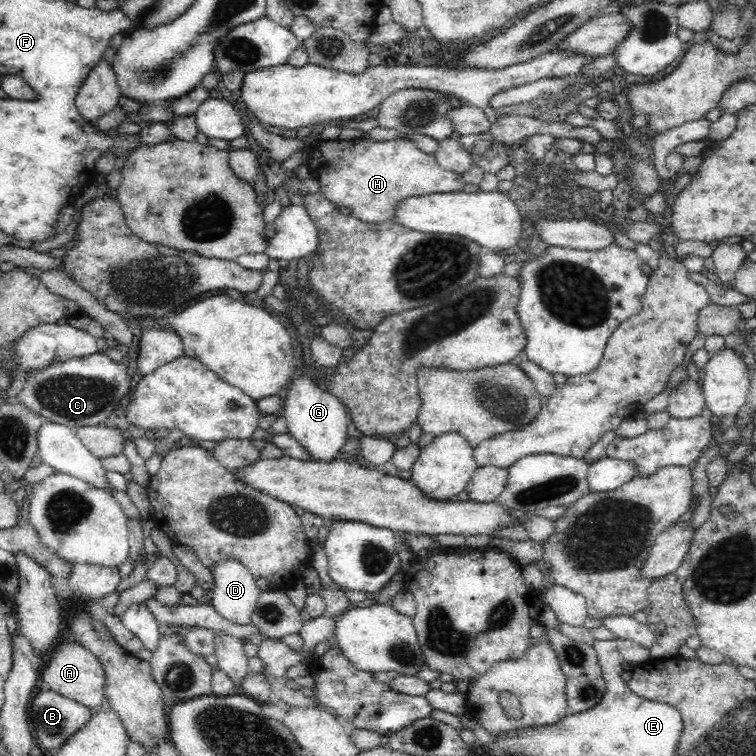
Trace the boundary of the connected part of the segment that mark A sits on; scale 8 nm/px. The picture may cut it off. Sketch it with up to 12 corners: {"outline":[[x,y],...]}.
{"outline":[[62,642],[42,670],[46,688],[91,710],[107,707],[102,663]]}

